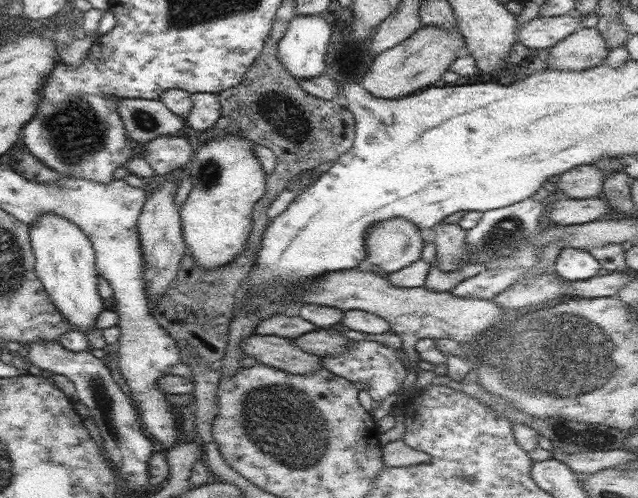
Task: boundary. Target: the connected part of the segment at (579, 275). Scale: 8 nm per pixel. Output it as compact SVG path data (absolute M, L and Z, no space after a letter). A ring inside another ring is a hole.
M570 246L560 251L551 271L566 281L591 279L603 272L600 263L590 251Z

